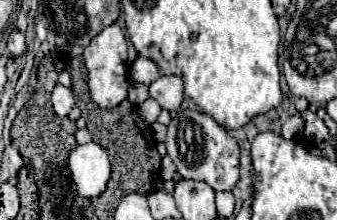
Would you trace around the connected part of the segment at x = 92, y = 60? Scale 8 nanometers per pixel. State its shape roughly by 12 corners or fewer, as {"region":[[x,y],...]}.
{"region":[[105,27],[83,51],[91,101],[101,109],[127,97],[127,41]]}

